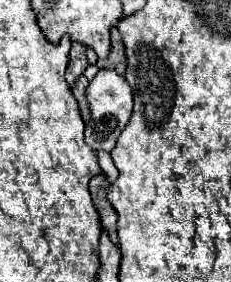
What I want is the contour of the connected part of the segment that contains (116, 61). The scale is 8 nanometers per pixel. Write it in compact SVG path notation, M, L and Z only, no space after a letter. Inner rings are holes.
M117 27L111 29L111 53L109 53L107 59L101 61L101 67L103 69L113 69L119 75L125 73L125 53L123 53L123 43L121 43Z

